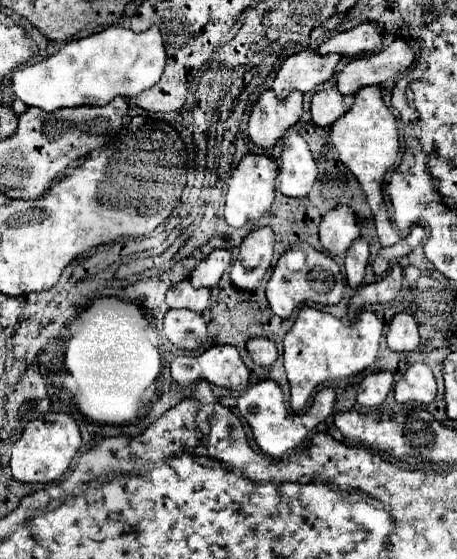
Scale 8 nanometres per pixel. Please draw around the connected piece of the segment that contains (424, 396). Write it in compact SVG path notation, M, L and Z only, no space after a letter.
M423 362L411 364L405 370L405 374L395 382L393 394L397 402L409 402L409 400L423 402L423 404L433 402L437 394L437 384L431 368Z

